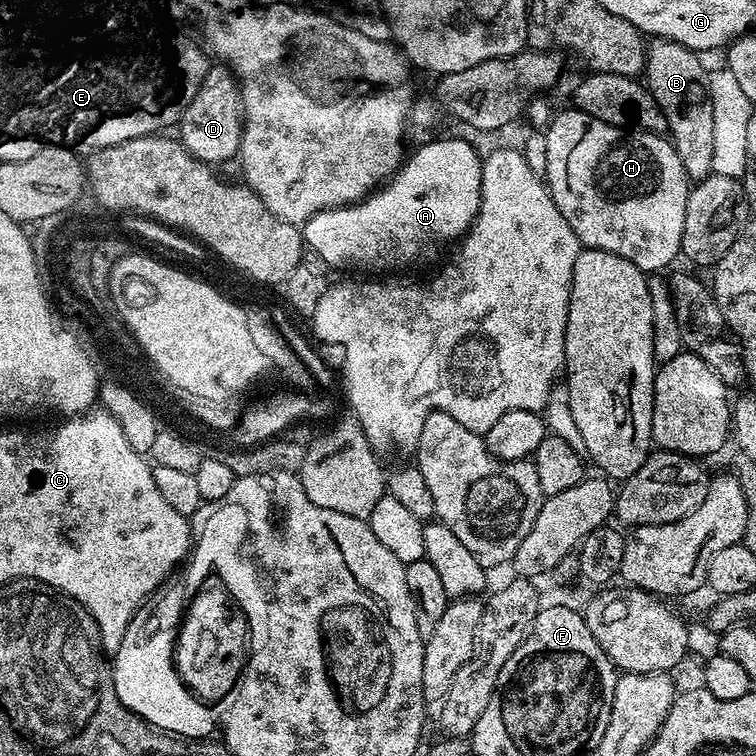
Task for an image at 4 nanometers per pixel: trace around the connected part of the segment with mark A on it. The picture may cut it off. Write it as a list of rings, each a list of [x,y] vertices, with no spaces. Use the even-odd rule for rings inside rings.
[[[432,140],[422,145],[413,156],[411,153],[395,176],[379,190],[355,204],[343,208],[327,208],[304,221],[304,243],[311,251],[313,248],[316,251],[313,253],[328,266],[385,264],[392,268],[395,264],[408,264],[427,244],[436,244],[439,240],[455,241],[468,231],[480,209],[481,163],[481,153],[476,153],[464,140]]]

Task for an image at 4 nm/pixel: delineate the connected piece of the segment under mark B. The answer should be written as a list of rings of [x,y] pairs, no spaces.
[[[660,40],[653,48],[646,52],[646,87],[648,93],[660,107],[660,113],[668,123],[667,133],[670,135],[673,146],[678,150],[678,158],[682,158],[682,166],[686,170],[689,181],[699,182],[707,176],[713,175],[714,166],[714,106],[709,92],[709,69],[704,69],[704,64],[699,55],[692,49],[676,44],[673,40]]]

